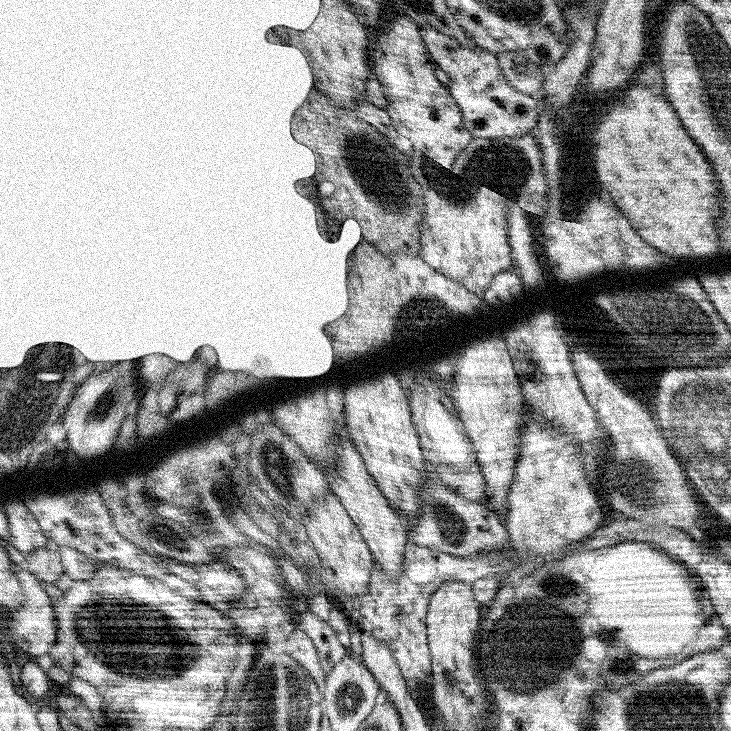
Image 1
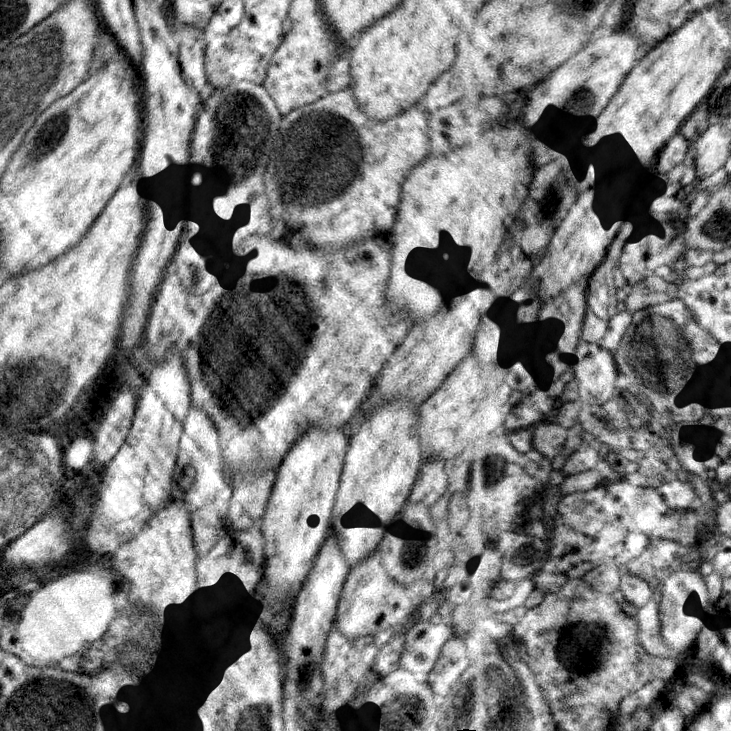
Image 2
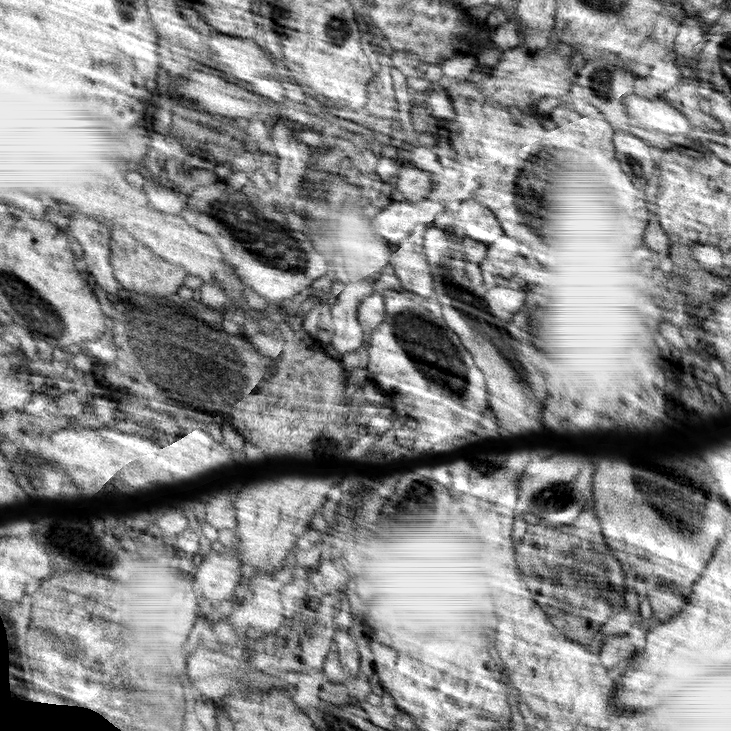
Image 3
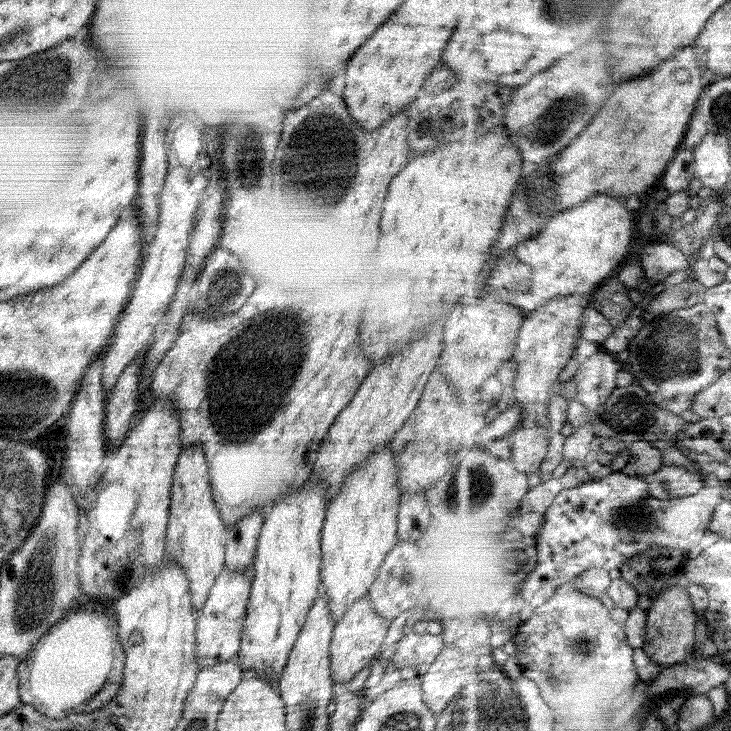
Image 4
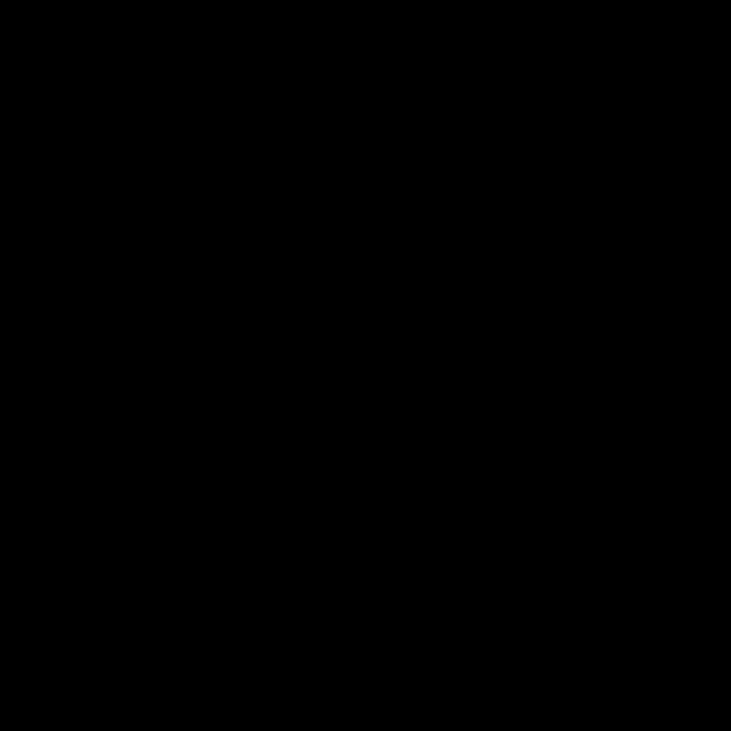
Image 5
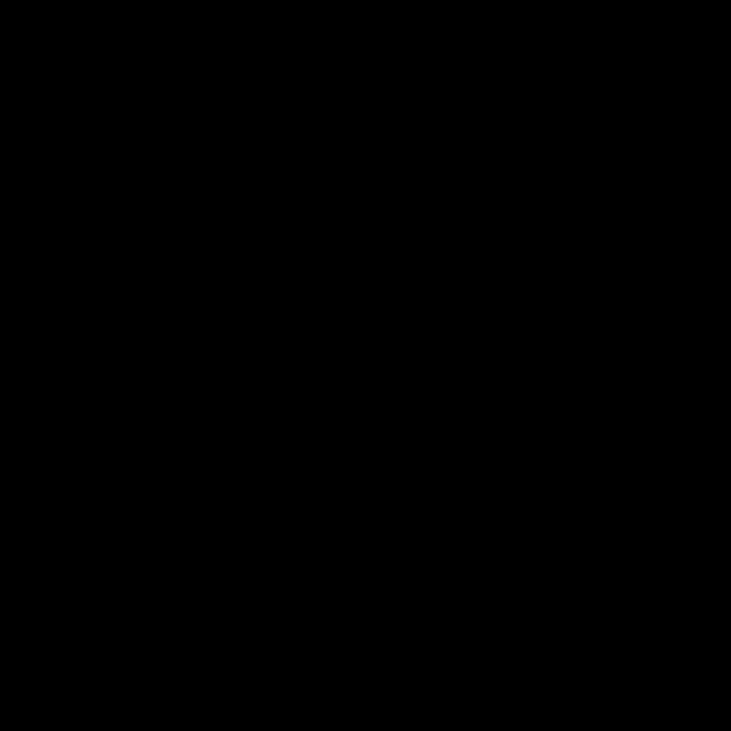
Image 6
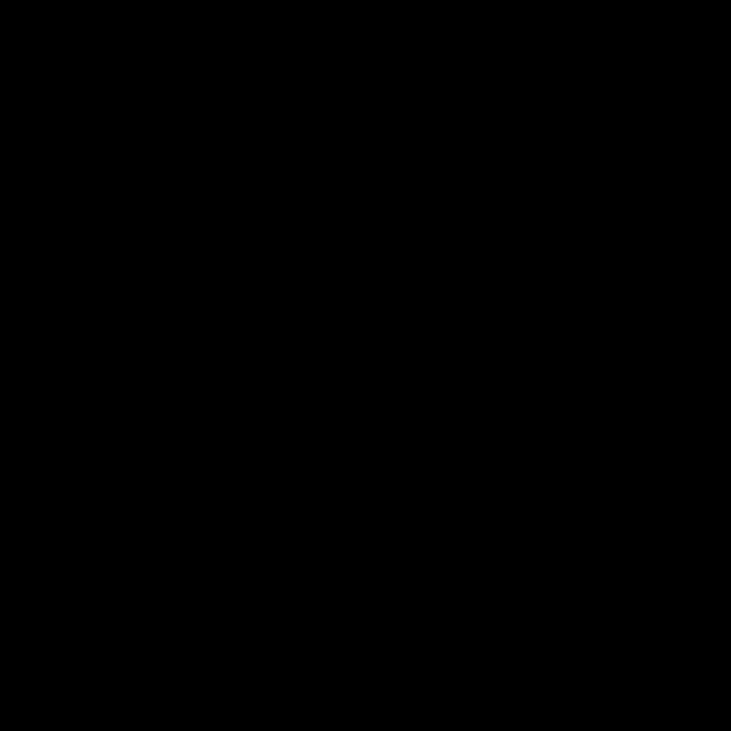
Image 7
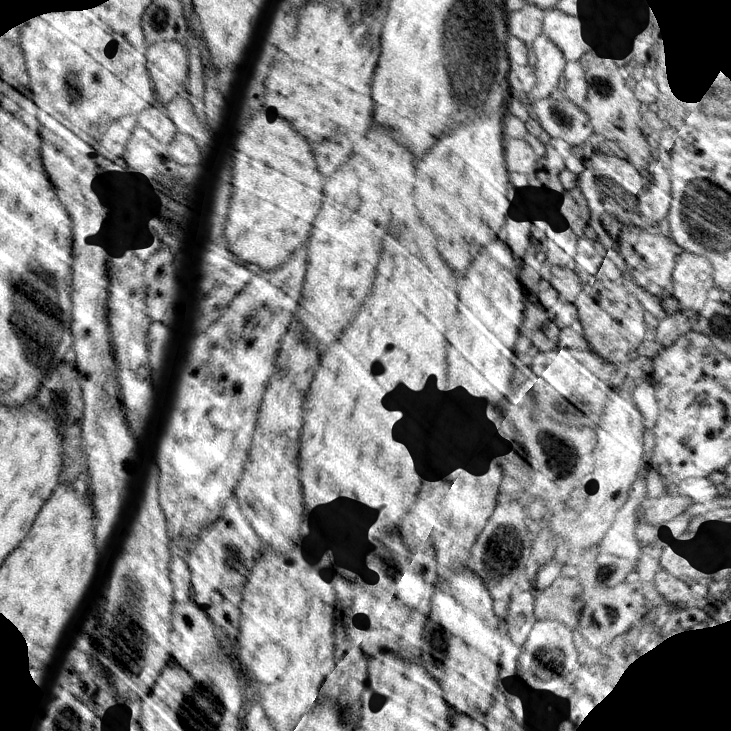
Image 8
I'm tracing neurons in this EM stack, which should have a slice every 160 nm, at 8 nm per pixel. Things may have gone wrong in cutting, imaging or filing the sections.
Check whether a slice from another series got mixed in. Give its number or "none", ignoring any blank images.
3

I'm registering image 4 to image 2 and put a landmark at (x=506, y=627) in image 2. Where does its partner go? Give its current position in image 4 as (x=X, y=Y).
(x=496, y=628)

